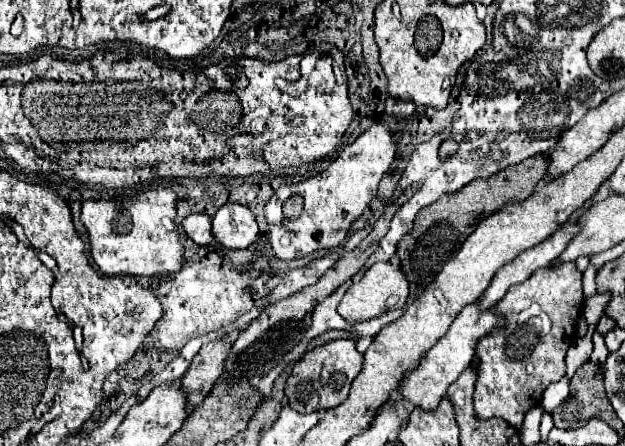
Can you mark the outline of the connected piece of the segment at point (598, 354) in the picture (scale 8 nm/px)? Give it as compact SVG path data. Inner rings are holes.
M595 332L593 334L593 344L595 344L595 348L593 348L593 354L591 354L591 360L595 362L595 364L603 364L605 362L605 358L607 358L607 354L609 354L609 350L605 348L605 342L603 342L603 336L599 334L599 332Z

